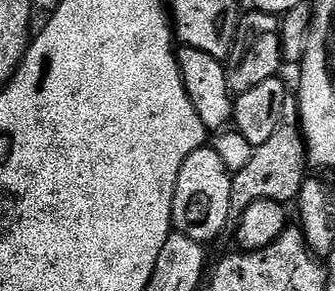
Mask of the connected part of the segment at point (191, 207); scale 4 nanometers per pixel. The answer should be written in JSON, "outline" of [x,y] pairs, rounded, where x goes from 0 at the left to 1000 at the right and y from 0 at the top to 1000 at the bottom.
{"outline":[[[606,498],[558,553],[546,553],[546,581],[534,581],[534,608],[516,667],[516,773],[513,790],[534,808],[570,814],[570,828],[624,842],[633,821],[648,821],[672,794],[672,777],[690,766],[690,636],[696,608],[690,574],[672,564],[672,546],[648,519],[633,519],[624,498]]]}

